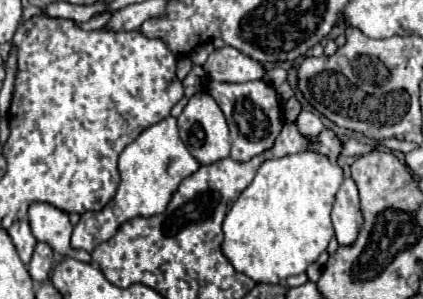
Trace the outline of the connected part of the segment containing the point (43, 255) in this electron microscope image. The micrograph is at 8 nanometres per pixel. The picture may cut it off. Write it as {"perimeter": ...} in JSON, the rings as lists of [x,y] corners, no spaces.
{"perimeter":[[[38,243],[32,255],[32,261],[28,265],[28,273],[36,283],[42,283],[48,279],[54,265],[54,251],[48,243]]]}

